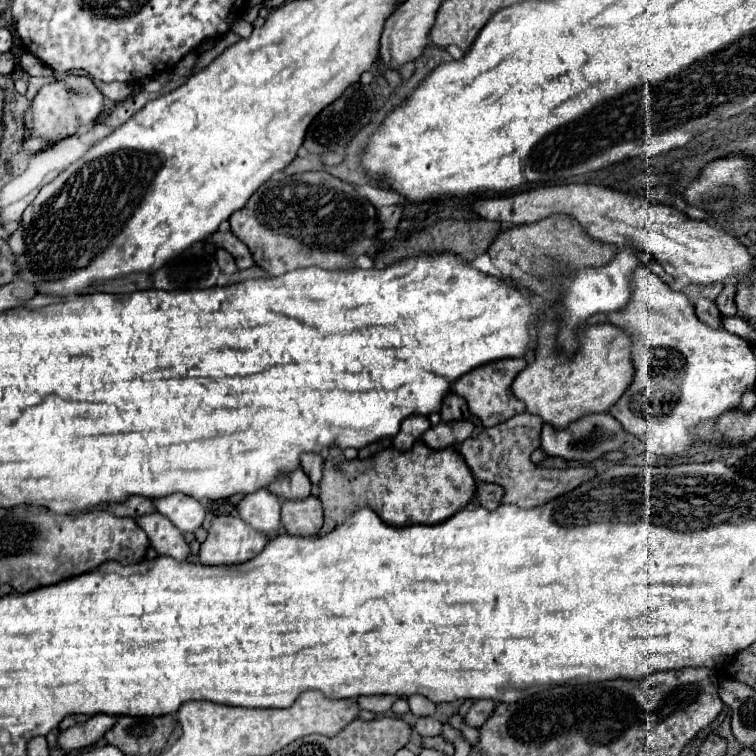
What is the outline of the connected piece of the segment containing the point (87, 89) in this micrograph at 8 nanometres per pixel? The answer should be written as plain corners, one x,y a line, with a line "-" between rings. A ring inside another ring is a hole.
68,76
54,80
52,84
44,86
32,102
32,122
28,126
28,132
34,138
42,138
46,144
60,142
62,138
72,136
76,128
80,128
80,124
92,124
102,114
102,102
104,96
88,78

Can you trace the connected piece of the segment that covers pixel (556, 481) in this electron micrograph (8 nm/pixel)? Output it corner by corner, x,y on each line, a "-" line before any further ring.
522,412
512,416
504,424
484,428
480,434
464,440
462,446
458,446
458,450
478,480
500,484
506,490
502,504
536,508
578,488
582,482
592,480
596,474
592,466
570,466
566,470
544,470
534,466
530,462
530,454
536,448
540,448
540,430
542,430
540,416

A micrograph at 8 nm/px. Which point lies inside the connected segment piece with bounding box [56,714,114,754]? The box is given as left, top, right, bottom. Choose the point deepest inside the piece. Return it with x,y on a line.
82,735

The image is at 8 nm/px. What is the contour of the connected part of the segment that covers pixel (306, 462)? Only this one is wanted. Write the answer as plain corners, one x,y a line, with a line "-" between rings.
304,452
304,456
300,456
300,466
308,474
312,484
320,482
320,478
322,478
322,464
324,464
324,458
320,454

